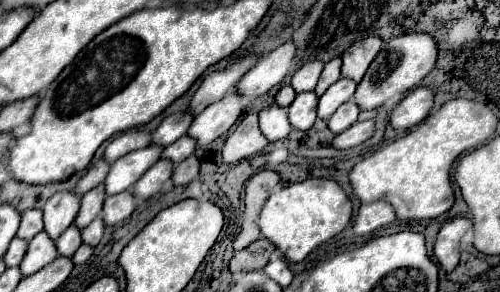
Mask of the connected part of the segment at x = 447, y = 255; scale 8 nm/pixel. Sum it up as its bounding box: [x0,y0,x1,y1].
[434,217,472,271]

